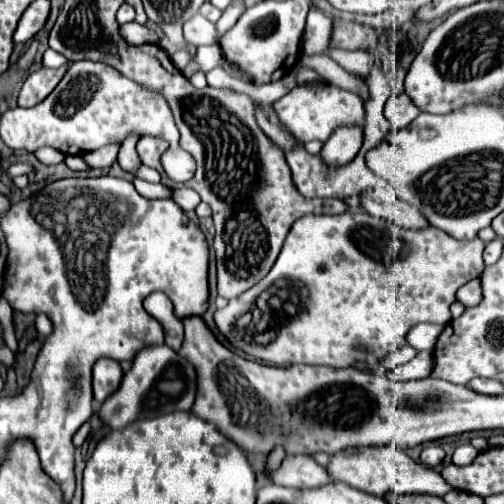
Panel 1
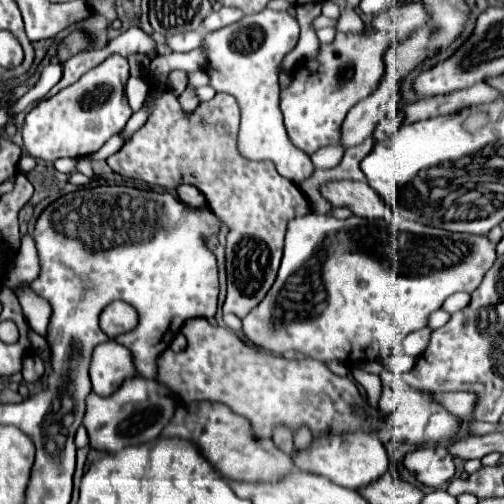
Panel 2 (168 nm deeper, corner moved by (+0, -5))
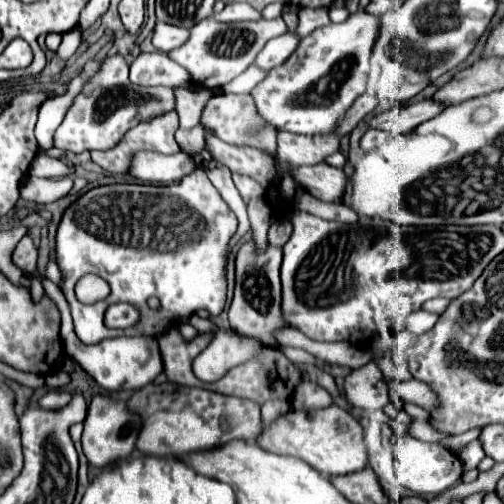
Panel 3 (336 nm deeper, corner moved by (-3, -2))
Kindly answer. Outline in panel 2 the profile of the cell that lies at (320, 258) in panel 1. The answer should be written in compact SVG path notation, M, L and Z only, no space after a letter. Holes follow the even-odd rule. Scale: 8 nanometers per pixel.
M307 214L307 216L299 216L293 218L289 222L287 228L287 236L285 236L285 256L281 260L281 268L277 274L275 284L271 286L271 290L267 292L267 296L263 298L263 302L259 302L241 322L243 322L243 334L247 336L247 340L251 344L255 344L257 348L263 348L275 356L283 356L289 350L297 350L301 354L305 354L307 358L319 360L323 364L327 362L357 362L361 360L361 352L365 352L365 358L369 360L379 360L383 356L387 356L395 346L401 346L403 338L419 328L425 328L429 322L431 312L439 310L445 302L447 296L455 294L455 292L473 292L483 276L487 274L487 270L493 266L495 262L495 244L491 244L487 240L487 236L473 236L473 234L457 234L457 232L447 232L447 230L439 230L439 228L431 228L425 224L417 224L417 222L409 222L405 220L405 226L395 226L391 222L385 220L367 220L367 218L359 218L359 216L349 216L347 220L337 220L329 214Z

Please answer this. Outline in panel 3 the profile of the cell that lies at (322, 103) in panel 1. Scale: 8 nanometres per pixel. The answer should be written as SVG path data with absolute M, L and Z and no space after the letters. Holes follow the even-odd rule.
M364 11L352 13L344 23L338 25L330 23L314 29L306 39L300 39L298 49L282 65L274 67L266 75L266 79L252 89L258 113L278 131L292 131L302 135L318 135L334 131L340 117L352 107L356 97L366 91L366 81L370 73L370 55L378 37L378 29L380 29L380 19Z

